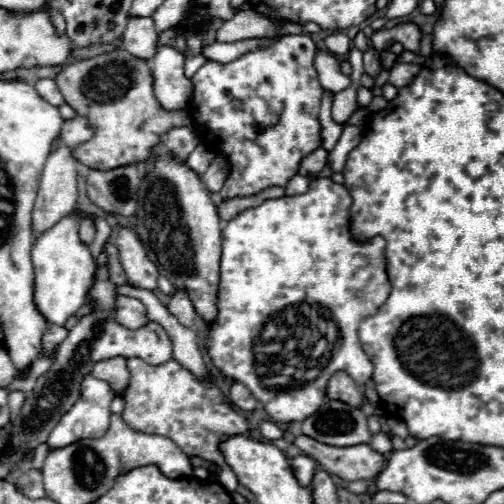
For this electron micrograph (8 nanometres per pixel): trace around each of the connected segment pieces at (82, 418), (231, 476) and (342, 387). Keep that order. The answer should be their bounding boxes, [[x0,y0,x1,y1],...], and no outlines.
[[48,376,112,450],[122,358,250,492],[326,372,364,406]]

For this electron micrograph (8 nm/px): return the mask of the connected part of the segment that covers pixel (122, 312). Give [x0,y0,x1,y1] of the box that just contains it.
[116,296,150,328]

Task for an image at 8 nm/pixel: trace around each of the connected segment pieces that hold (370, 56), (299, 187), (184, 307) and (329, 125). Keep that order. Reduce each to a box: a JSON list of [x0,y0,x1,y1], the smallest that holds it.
[[364,48,380,76],[286,174,310,196],[168,290,196,328],[320,98,342,150]]

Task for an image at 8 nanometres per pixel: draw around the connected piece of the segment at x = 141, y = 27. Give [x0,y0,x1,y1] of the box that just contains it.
[122,18,156,60]

